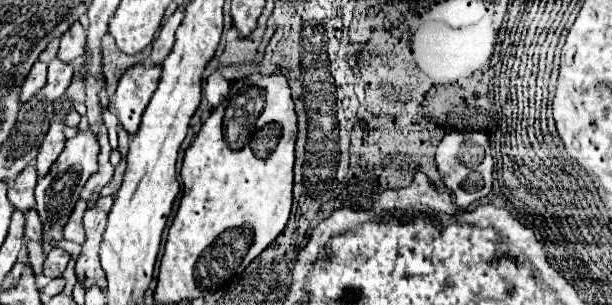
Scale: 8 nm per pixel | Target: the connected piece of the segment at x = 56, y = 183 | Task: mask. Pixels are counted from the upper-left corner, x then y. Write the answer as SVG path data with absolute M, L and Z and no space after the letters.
M83 130L77 132L77 136L69 138L65 142L65 148L61 156L51 166L49 174L37 182L35 198L37 198L37 212L43 222L43 248L51 248L51 240L63 238L63 226L69 220L69 214L73 210L73 204L79 200L79 192L83 190L85 182L93 172L97 172L97 156L99 156L99 144L93 132Z

